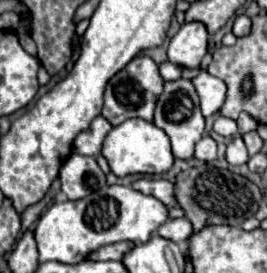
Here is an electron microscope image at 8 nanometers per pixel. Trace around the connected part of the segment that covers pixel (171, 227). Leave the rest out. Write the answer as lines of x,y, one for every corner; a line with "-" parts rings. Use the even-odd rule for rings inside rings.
177,218
177,220
167,220
165,224
161,224
157,228
157,234
161,238
167,238
167,240
173,240
173,242
185,242
187,236
193,232
193,226
187,218

